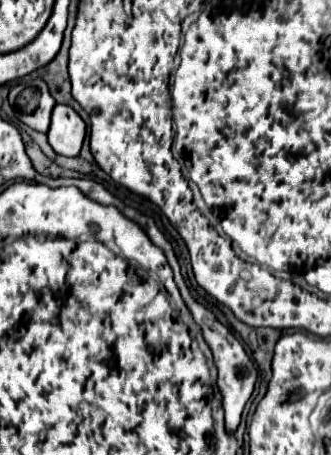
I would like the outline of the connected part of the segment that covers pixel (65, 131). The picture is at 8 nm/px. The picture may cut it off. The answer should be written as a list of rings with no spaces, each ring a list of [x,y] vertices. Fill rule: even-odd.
[[[55,105],[47,137],[55,153],[77,157],[85,139],[85,121],[69,105]]]

